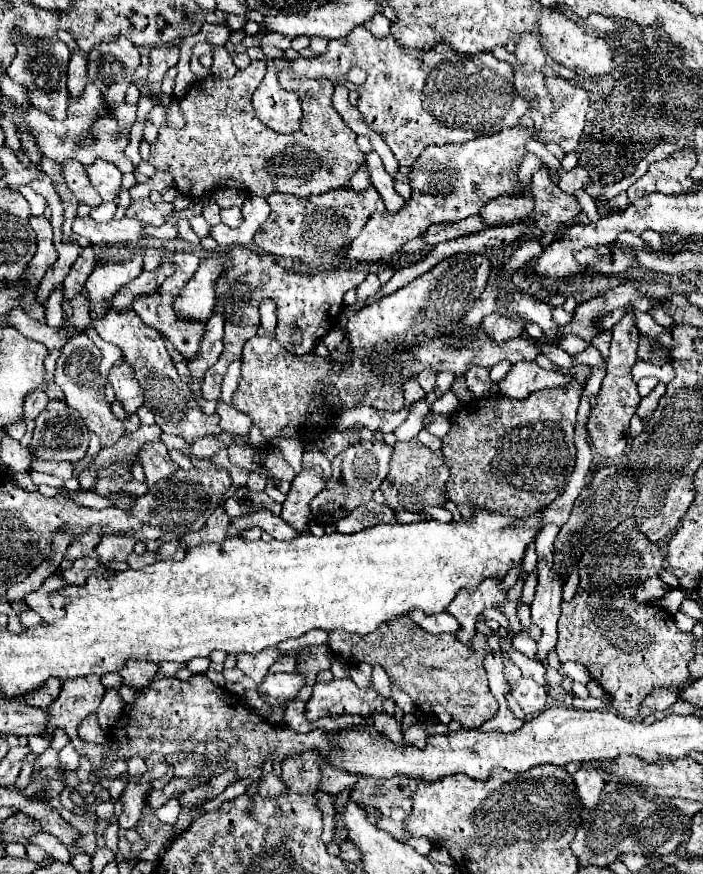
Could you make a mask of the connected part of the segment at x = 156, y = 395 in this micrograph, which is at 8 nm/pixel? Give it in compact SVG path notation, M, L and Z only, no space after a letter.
M108 311L104 319L94 321L94 329L104 341L110 341L122 349L124 361L134 367L136 379L144 391L146 407L154 411L156 425L168 433L178 435L186 443L194 443L196 439L204 435L218 435L222 429L218 427L218 417L204 415L198 407L198 403L192 397L192 391L182 383L166 347L160 339L160 333L152 327L148 327L136 313L132 311Z

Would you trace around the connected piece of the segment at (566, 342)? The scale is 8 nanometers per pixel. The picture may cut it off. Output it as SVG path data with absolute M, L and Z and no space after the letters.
M564 335L564 337L560 339L560 347L562 347L566 353L580 353L580 351L584 351L584 349L588 347L588 343L582 341L582 339L576 337L576 335Z

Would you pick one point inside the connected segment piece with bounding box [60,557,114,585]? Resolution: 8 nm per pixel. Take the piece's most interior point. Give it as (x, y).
(79, 571)

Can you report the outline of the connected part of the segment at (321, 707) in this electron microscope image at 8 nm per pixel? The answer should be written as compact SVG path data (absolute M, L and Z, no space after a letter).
M350 677L336 679L332 683L316 683L312 697L306 705L306 719L316 721L326 715L362 715L370 717L380 711L384 697L380 697L372 687L358 689Z

